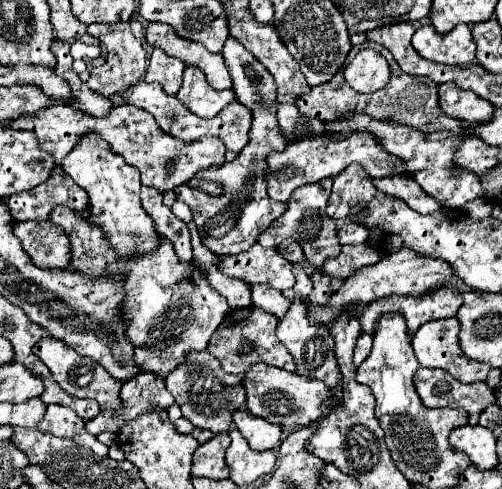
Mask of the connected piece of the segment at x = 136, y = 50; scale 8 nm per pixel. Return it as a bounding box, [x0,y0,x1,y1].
[86,20,146,98]

